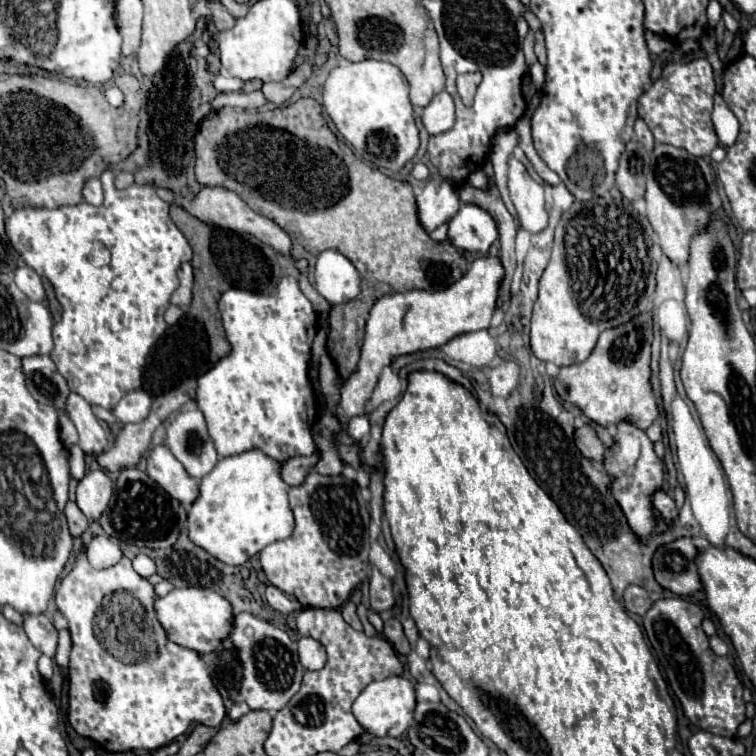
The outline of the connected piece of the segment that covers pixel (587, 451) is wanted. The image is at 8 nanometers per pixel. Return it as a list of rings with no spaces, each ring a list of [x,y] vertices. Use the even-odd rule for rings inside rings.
[[[580,426],[574,434],[574,442],[576,442],[576,448],[582,452],[584,458],[590,458],[590,460],[596,460],[596,462],[604,460],[606,446],[598,440],[594,428]]]

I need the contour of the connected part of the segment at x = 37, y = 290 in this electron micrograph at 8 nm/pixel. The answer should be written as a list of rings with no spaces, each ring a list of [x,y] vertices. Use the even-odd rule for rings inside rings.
[[[18,266],[16,272],[14,272],[14,282],[16,286],[34,302],[42,302],[46,298],[44,294],[44,288],[42,288],[42,280],[40,276],[28,268],[28,266]]]

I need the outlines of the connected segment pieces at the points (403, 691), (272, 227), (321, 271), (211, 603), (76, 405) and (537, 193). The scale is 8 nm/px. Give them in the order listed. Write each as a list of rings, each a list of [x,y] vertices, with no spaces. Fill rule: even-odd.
[[[392,676],[392,678],[380,680],[380,682],[368,684],[352,704],[352,714],[358,720],[358,724],[364,728],[364,734],[358,738],[358,742],[366,744],[372,738],[382,738],[382,736],[398,738],[398,736],[402,736],[412,724],[414,706],[416,706],[414,686],[412,686],[412,682],[408,682],[402,676]]]
[[[202,186],[200,192],[194,196],[194,198],[184,198],[184,196],[178,196],[174,194],[172,190],[164,190],[164,188],[156,188],[156,194],[170,202],[170,204],[178,204],[182,206],[184,210],[188,210],[192,216],[200,218],[202,222],[208,222],[208,224],[216,224],[216,226],[222,226],[222,228],[228,228],[228,230],[234,230],[238,234],[250,234],[250,236],[256,236],[258,240],[262,240],[264,244],[272,246],[276,252],[282,252],[282,254],[290,254],[290,236],[276,224],[272,222],[270,218],[254,212],[236,192],[228,190],[228,188],[222,188],[222,186]]]
[[[324,250],[318,254],[314,266],[316,290],[330,302],[342,304],[358,296],[360,276],[352,262],[338,250]]]
[[[176,588],[164,598],[154,600],[154,612],[170,642],[194,652],[212,652],[230,634],[232,608],[226,598],[208,588]]]
[[[70,392],[64,408],[66,408],[68,418],[74,422],[76,430],[78,430],[78,436],[80,436],[78,446],[86,454],[100,454],[108,440],[106,440],[106,432],[104,432],[102,424],[92,414],[92,406],[80,394]]]
[[[514,154],[508,158],[508,190],[520,218],[520,228],[528,232],[546,228],[548,214],[544,210],[544,188],[530,178],[524,164]]]

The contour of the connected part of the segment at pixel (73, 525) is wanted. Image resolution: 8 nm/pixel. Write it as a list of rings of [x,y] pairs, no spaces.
[[[74,502],[66,504],[66,518],[68,518],[68,526],[70,526],[72,536],[82,536],[88,530],[88,520]]]

